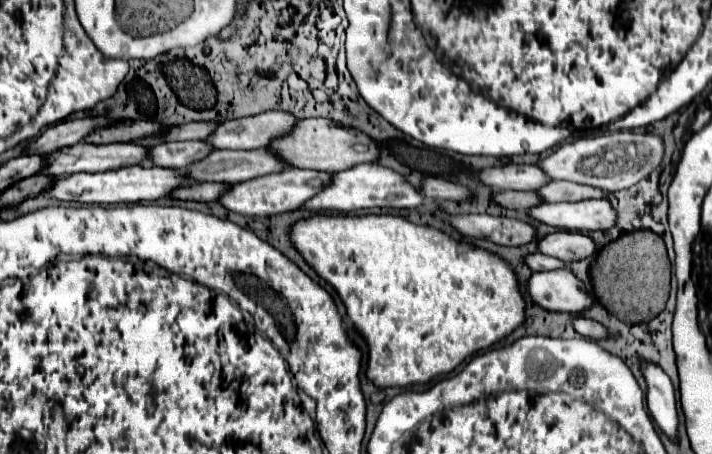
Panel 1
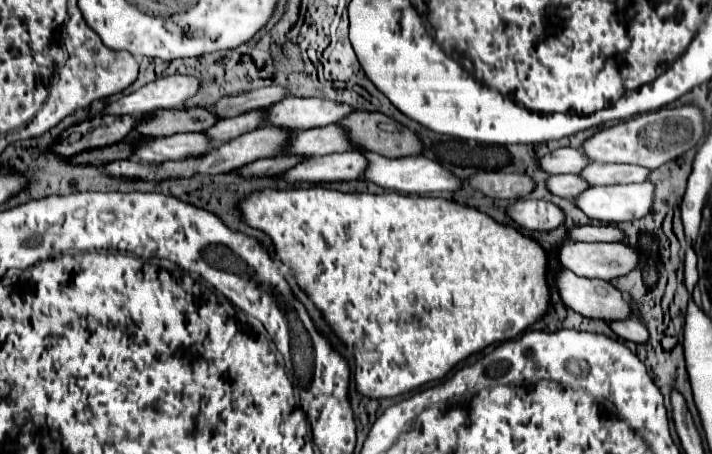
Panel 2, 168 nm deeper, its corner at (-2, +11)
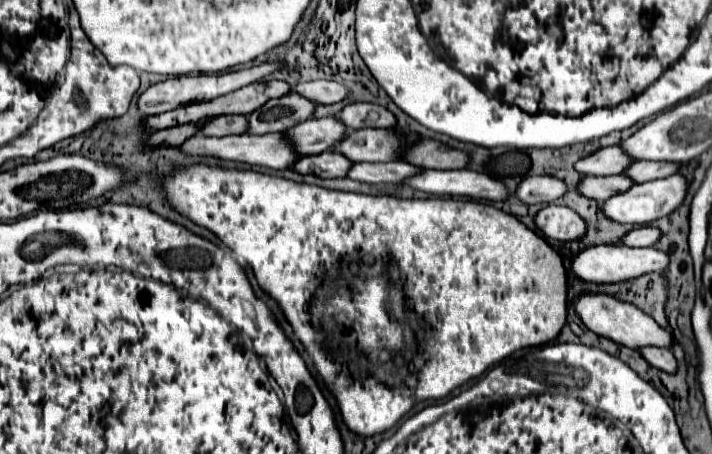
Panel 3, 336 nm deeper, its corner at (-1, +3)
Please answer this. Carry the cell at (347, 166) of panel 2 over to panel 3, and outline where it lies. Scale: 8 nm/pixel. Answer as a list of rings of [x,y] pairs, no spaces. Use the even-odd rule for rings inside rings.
[[[388,161],[388,163],[354,163],[348,179],[362,183],[402,183],[406,177],[416,175],[420,169],[406,161]]]

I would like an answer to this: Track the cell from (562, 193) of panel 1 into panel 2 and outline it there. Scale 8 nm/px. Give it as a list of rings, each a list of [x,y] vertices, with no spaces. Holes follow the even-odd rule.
[[[591,163],[583,169],[581,177],[591,185],[613,185],[613,183],[641,183],[649,177],[651,169],[641,165],[617,165],[617,163]]]

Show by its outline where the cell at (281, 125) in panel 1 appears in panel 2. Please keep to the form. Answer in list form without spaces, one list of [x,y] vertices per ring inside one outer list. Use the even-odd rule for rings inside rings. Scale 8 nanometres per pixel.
[[[293,95],[271,105],[269,109],[271,109],[269,125],[291,125],[291,129],[299,131],[339,123],[351,113],[355,113],[355,107],[347,103],[329,99],[305,99]]]

